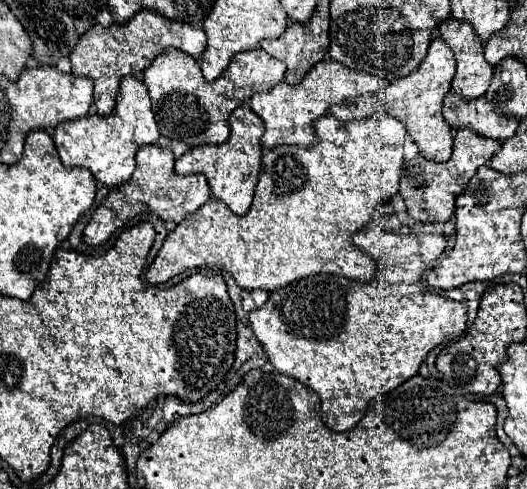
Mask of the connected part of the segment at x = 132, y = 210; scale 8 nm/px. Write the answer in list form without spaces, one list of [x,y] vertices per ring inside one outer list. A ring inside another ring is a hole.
[[[157,144],[143,146],[143,150],[137,152],[135,160],[137,160],[137,166],[135,166],[133,178],[129,178],[123,186],[117,186],[115,190],[111,190],[95,210],[89,224],[85,226],[83,240],[89,246],[105,244],[117,230],[127,226],[135,216],[143,212],[151,212],[163,220],[171,220],[179,224],[187,214],[195,212],[209,200],[211,192],[207,186],[207,178],[203,178],[203,174],[185,174],[185,176],[175,174],[173,172],[175,156],[169,148],[161,148]]]

